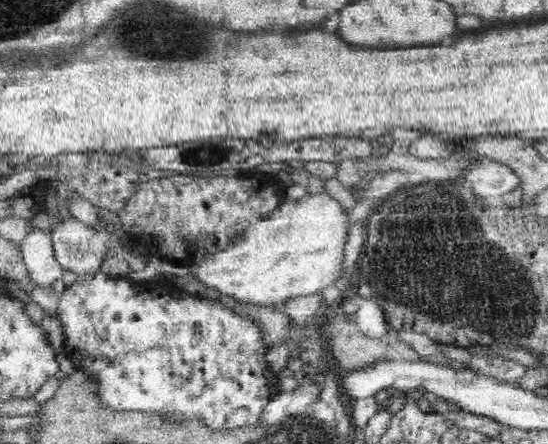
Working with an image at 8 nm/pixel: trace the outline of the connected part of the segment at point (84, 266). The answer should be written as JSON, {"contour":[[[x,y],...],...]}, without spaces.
{"contour":[[[76,218],[64,220],[52,227],[52,241],[58,263],[68,271],[80,274],[96,273],[101,269],[105,257],[106,243],[113,238],[110,233],[98,233],[96,229],[84,225]]]}

